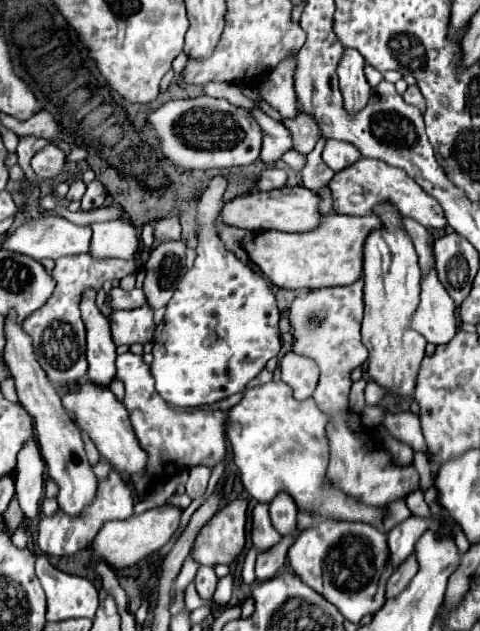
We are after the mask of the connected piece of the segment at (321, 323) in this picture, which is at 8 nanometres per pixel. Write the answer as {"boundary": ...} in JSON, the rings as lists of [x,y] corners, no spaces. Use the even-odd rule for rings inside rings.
{"boundary":[[[360,277],[348,287],[326,287],[302,293],[292,301],[288,321],[294,337],[292,351],[312,359],[320,367],[320,383],[314,391],[314,401],[318,409],[328,415],[326,433],[330,463],[326,477],[330,477],[330,485],[364,505],[386,507],[388,503],[404,499],[408,493],[420,489],[420,477],[414,465],[396,465],[376,435],[364,433],[364,437],[360,437],[360,431],[352,431],[348,425],[348,395],[352,385],[350,373],[368,359],[368,349],[360,341],[360,323],[364,313],[362,287],[364,281]]]}

